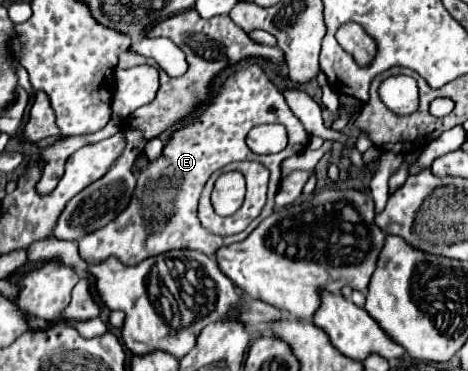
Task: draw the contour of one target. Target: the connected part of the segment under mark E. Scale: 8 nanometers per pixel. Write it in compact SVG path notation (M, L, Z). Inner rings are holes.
M257 65L240 66L225 81L223 91L211 97L211 101L207 101L207 107L189 123L185 123L185 127L179 127L173 133L169 145L165 145L163 155L157 161L149 163L147 171L143 171L143 175L137 177L137 189L127 209L109 225L79 239L79 255L89 265L101 263L109 257L117 257L125 265L137 265L147 257L155 257L173 249L197 249L213 257L219 247L243 241L261 223L261 219L273 213L273 205L275 205L273 199L275 199L275 193L279 187L279 175L281 175L279 165L285 157L297 155L299 151L303 151L307 141L309 141L309 135L303 123L293 115L283 93L269 81L265 72ZM263 123L281 123L287 127L289 143L283 151L275 155L257 155L247 147L245 143L247 133L255 125L263 125ZM243 159L261 161L271 171L263 217L259 217L259 221L253 221L239 235L233 235L233 237L213 235L205 231L201 223L197 221L199 195L203 191L205 181L211 177L213 171L221 169L223 165L231 161L243 161Z

